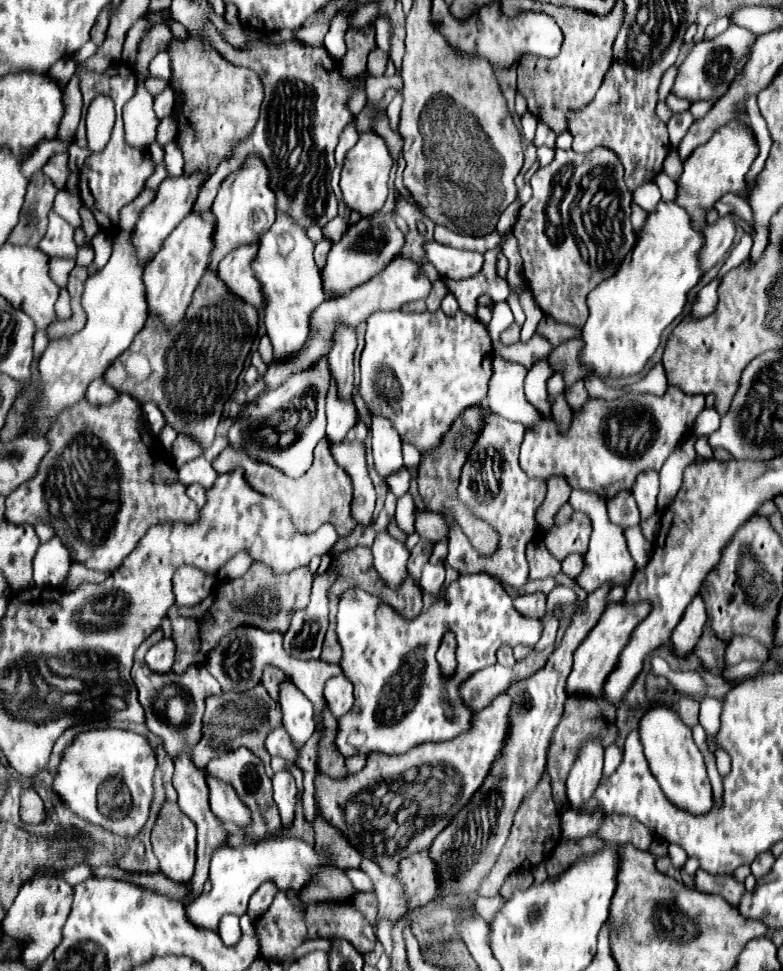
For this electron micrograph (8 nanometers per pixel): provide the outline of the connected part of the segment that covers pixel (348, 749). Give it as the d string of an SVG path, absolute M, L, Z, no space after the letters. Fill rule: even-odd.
M486 572L460 576L428 610L412 620L402 618L378 596L352 588L338 604L338 638L342 644L340 666L354 684L356 702L352 710L338 720L336 748L344 758L370 752L394 756L406 754L424 742L456 738L470 730L474 716L460 698L460 684L478 670L496 664L500 646L534 646L540 634L542 620L522 616L510 604L504 586ZM446 630L452 630L458 642L458 670L448 684L440 680L440 668L436 664L436 652ZM442 694L454 708L454 722L442 712Z

